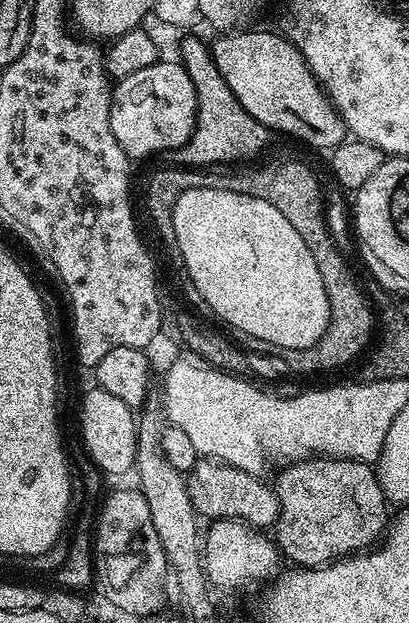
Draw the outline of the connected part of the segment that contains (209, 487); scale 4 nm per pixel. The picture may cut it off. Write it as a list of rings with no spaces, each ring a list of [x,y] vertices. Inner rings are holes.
[[[213,460],[199,461],[188,478],[190,498],[199,515],[207,514],[210,520],[241,520],[255,528],[273,527],[278,521],[278,495],[262,482],[261,477]]]

